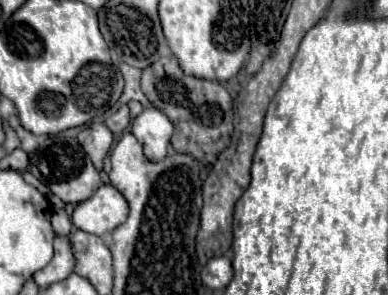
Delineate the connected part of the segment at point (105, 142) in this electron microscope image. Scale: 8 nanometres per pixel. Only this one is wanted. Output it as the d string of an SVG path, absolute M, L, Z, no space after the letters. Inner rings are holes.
M91 123L79 131L77 141L87 151L87 155L91 155L95 169L103 171L103 159L113 143L113 133L103 123Z

